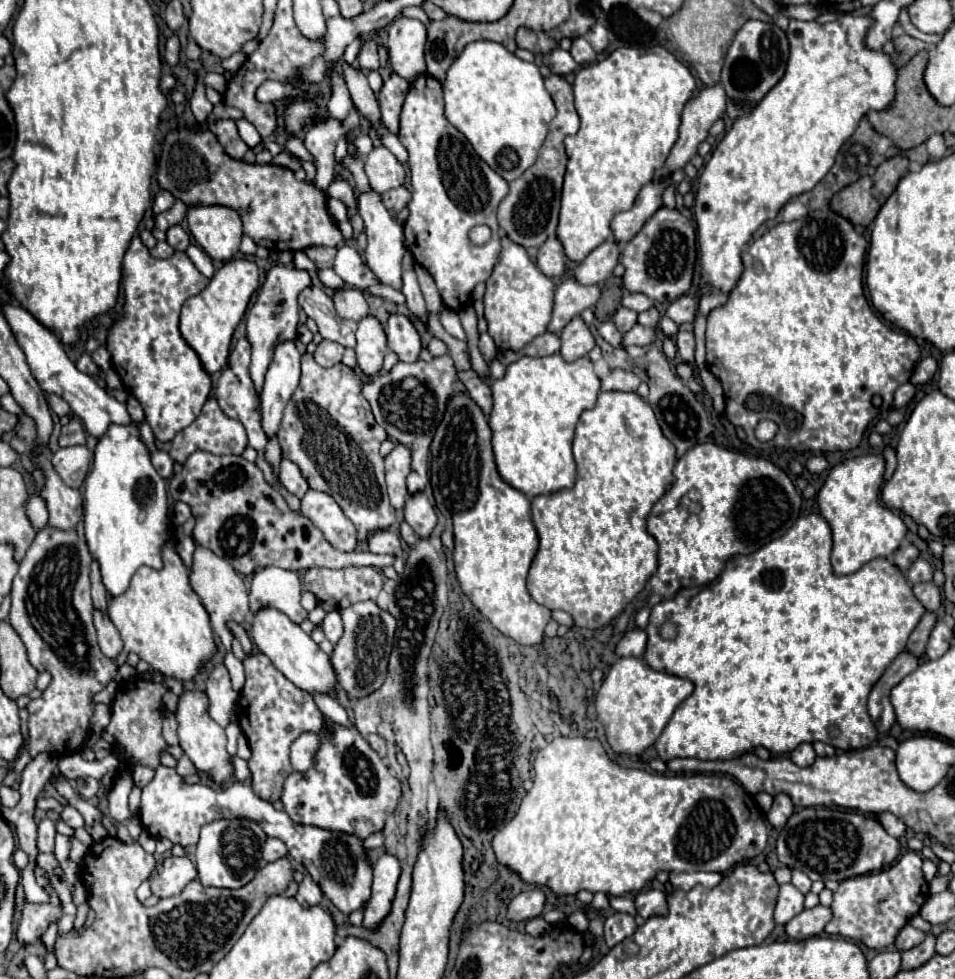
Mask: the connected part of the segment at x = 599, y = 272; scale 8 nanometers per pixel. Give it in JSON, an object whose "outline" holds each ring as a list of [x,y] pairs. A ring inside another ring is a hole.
{"outline":[[[613,240],[603,242],[573,270],[573,278],[585,286],[595,286],[605,282],[605,278],[611,276],[619,260],[619,252],[621,248]]]}

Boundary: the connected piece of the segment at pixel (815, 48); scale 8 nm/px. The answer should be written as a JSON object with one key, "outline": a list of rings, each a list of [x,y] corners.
{"outline":[[[843,14],[841,18],[827,24],[789,20],[787,38],[791,54],[785,76],[775,88],[769,90],[769,94],[751,114],[733,122],[731,130],[711,154],[711,162],[707,160],[705,170],[699,176],[693,214],[701,250],[701,296],[707,294],[709,288],[717,288],[729,294],[737,286],[743,274],[741,252],[757,228],[763,222],[773,220],[789,198],[809,192],[831,170],[839,148],[855,132],[859,120],[869,110],[885,110],[893,102],[897,70],[893,68],[889,54],[883,50],[869,50],[863,44],[871,22],[873,20],[869,16],[851,14]]]}

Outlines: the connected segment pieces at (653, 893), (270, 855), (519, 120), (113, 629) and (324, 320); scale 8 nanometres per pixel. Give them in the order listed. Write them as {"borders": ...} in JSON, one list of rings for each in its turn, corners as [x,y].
{"borders":[[[[647,890],[635,898],[637,914],[645,920],[651,916],[667,916],[667,896],[661,890]]],[[[267,838],[265,842],[265,862],[275,862],[287,856],[287,846],[279,838]]],[[[479,40],[465,46],[459,58],[447,70],[443,82],[445,92],[445,116],[447,120],[465,134],[473,150],[507,182],[519,178],[531,164],[535,164],[539,148],[547,136],[547,124],[555,118],[555,104],[551,94],[543,86],[543,76],[533,62],[525,62],[509,52],[499,42]]],[[[93,610],[93,622],[97,628],[97,640],[103,654],[109,658],[117,658],[123,650],[123,640],[119,636],[117,626],[107,618],[107,614],[103,614],[103,610]]],[[[309,286],[299,294],[299,306],[303,312],[317,322],[319,334],[325,340],[333,340],[341,346],[355,346],[357,322],[343,320],[337,316],[331,298],[317,286]]]]}

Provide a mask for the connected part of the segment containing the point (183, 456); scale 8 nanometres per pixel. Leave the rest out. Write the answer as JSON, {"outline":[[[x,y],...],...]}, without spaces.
{"outline":[[[209,398],[201,410],[201,414],[195,418],[195,422],[191,426],[187,426],[185,430],[181,430],[173,442],[171,442],[171,450],[169,456],[177,462],[185,462],[189,458],[189,454],[193,454],[195,450],[205,450],[211,454],[241,454],[247,446],[247,434],[245,428],[241,426],[241,422],[227,418],[221,408],[217,406],[215,398]]]}

